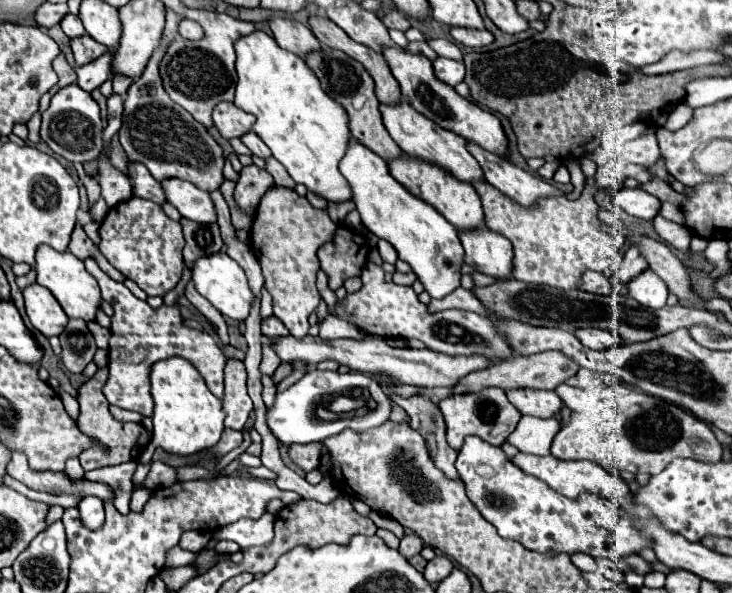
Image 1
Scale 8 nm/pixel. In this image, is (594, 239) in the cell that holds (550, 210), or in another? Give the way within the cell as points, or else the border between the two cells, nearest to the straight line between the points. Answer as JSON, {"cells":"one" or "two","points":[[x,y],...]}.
{"cells":"one","points":[[574,241]]}

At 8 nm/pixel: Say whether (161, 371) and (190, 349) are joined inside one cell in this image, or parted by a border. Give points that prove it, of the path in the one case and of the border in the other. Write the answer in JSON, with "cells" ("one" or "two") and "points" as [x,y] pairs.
{"cells":"two","points":[[154,410],[155,404],[151,393],[150,374],[152,366],[160,360],[173,357],[185,358],[198,370],[206,386],[208,386]]}

